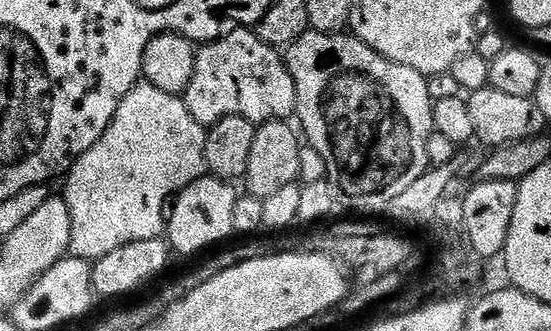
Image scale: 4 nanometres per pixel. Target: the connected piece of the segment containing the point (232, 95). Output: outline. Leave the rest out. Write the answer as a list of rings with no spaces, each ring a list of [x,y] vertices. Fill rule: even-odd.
[[[239,27],[234,33],[228,33],[225,37],[220,37],[217,41],[211,41],[202,44],[196,50],[197,58],[195,59],[195,67],[193,74],[189,80],[189,86],[185,88],[183,100],[185,106],[189,109],[191,116],[201,125],[212,127],[216,121],[222,121],[225,117],[246,117],[249,121],[254,123],[264,123],[267,121],[283,121],[292,118],[297,112],[297,92],[295,91],[295,83],[292,75],[289,74],[289,66],[283,60],[282,54],[278,50],[272,49],[267,43],[263,43],[257,38],[256,32],[249,27]]]

